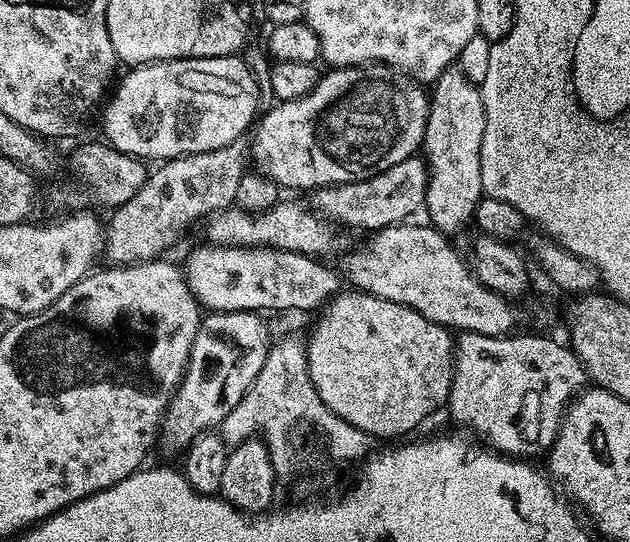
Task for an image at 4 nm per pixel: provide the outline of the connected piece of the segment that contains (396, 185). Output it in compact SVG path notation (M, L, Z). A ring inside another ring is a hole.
M422 157L399 158L392 166L382 168L356 182L340 186L324 186L314 191L313 206L324 218L340 227L353 226L357 230L374 232L387 226L406 223L410 214L424 209L428 182L428 165Z

